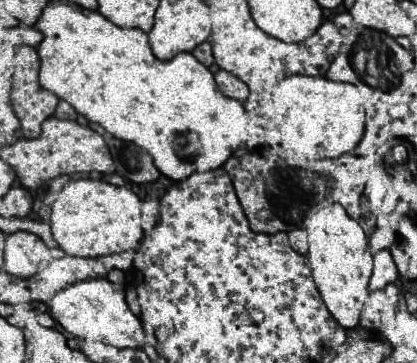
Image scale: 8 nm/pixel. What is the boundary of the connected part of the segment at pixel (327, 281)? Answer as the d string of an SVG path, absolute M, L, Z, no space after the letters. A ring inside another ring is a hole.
M332 204L312 210L304 220L304 228L308 230L310 242L306 254L308 264L326 308L344 330L356 328L360 322L362 306L370 296L368 282L372 276L372 252L368 250L368 238L362 226L352 220L340 204Z

